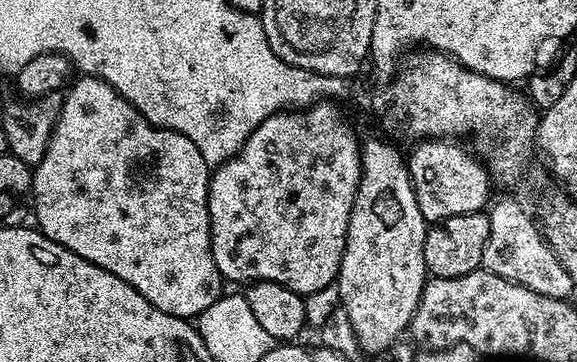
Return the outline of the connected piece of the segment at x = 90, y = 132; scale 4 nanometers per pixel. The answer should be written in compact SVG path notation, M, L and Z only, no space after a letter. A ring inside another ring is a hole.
M85 75L67 88L62 113L54 125L50 145L46 145L46 157L38 161L32 173L30 200L36 210L35 226L70 253L78 253L78 257L106 269L106 273L122 277L154 309L192 321L222 294L222 276L212 256L209 178L208 162L190 137L155 127L106 81Z

